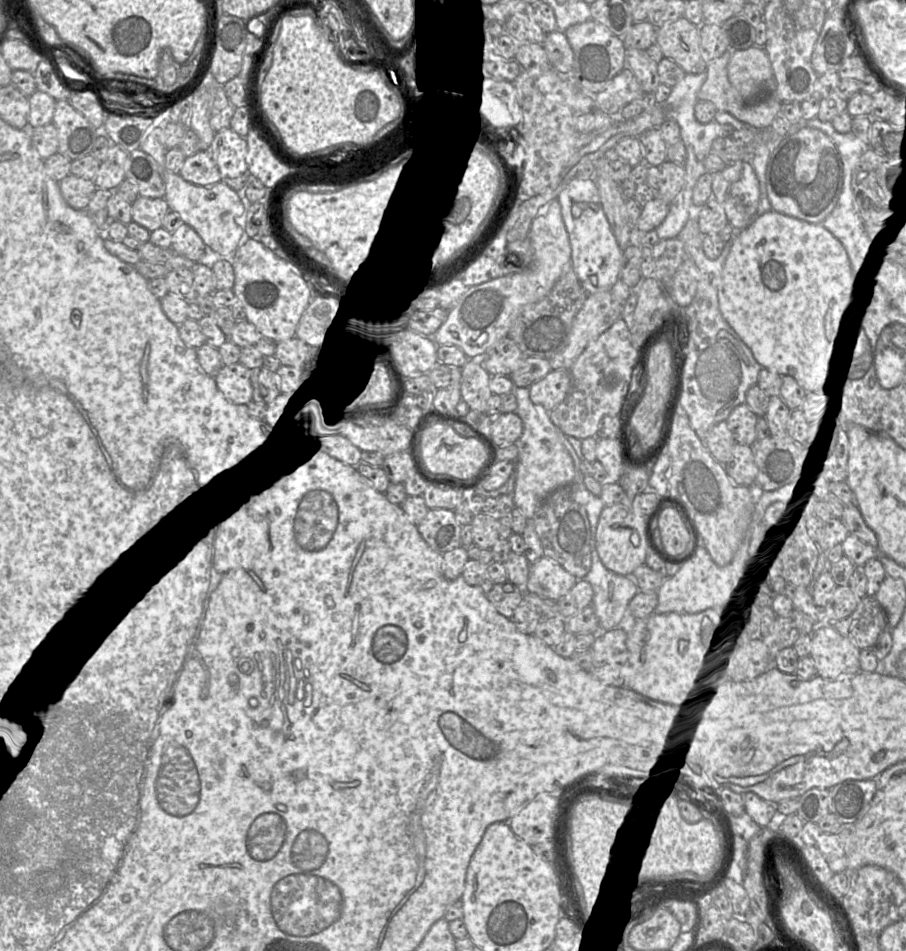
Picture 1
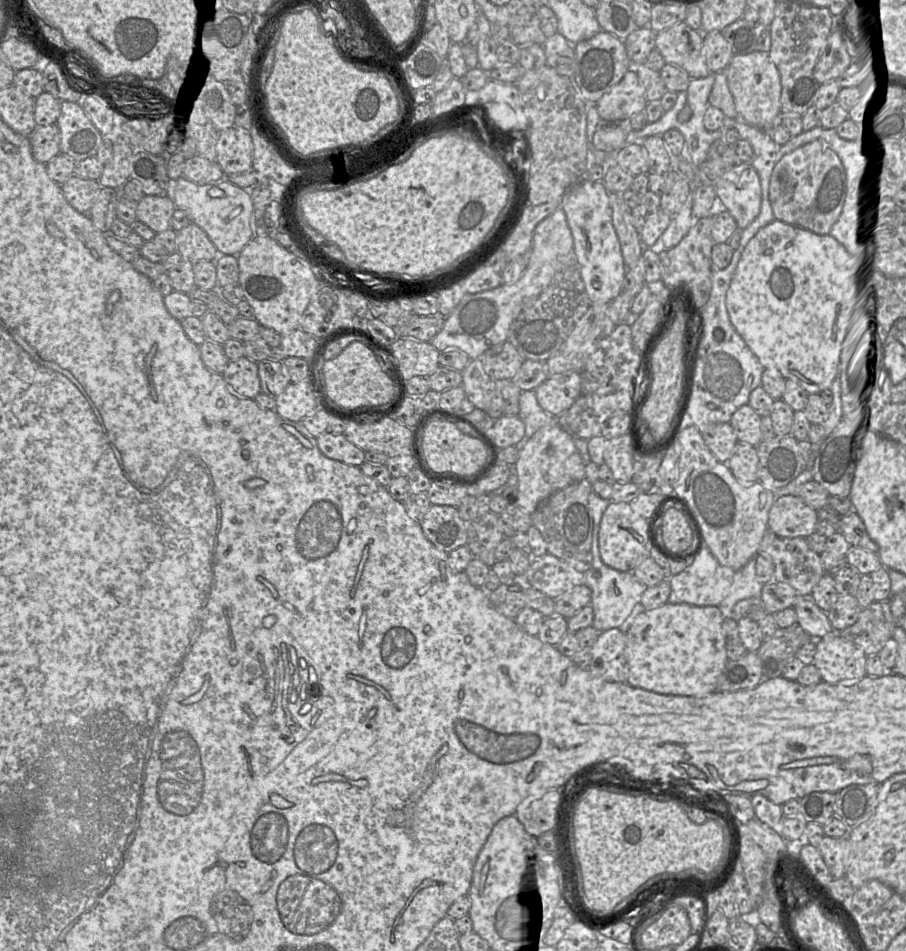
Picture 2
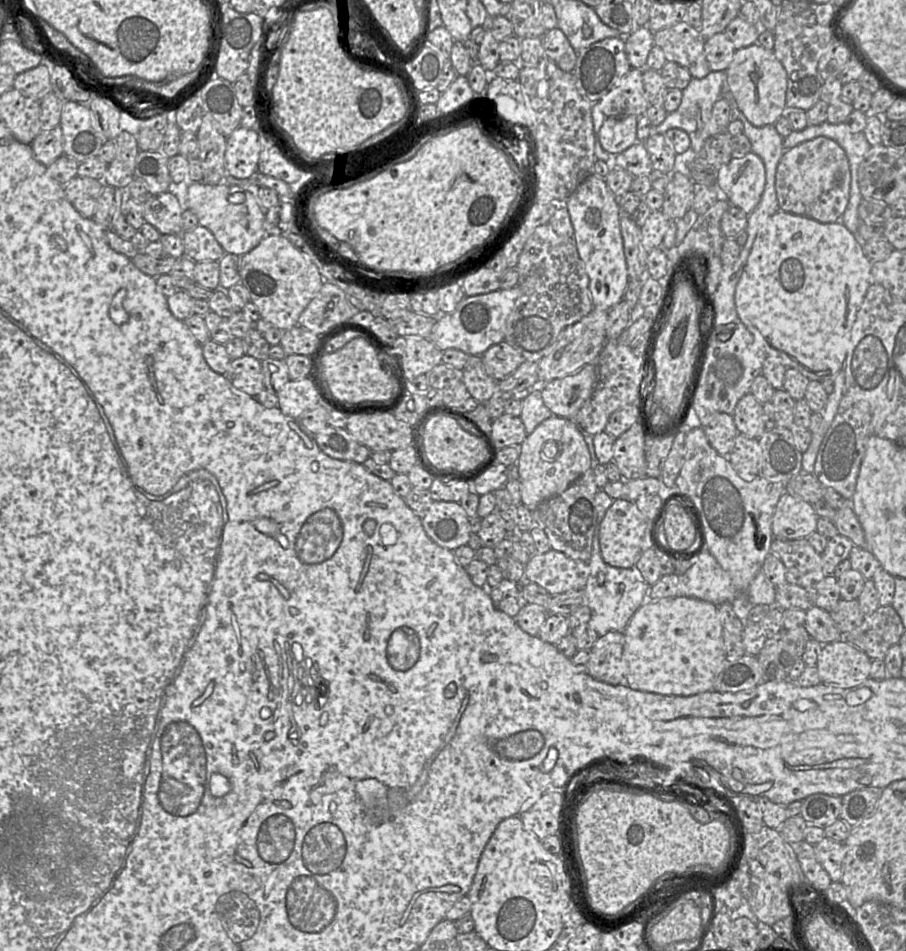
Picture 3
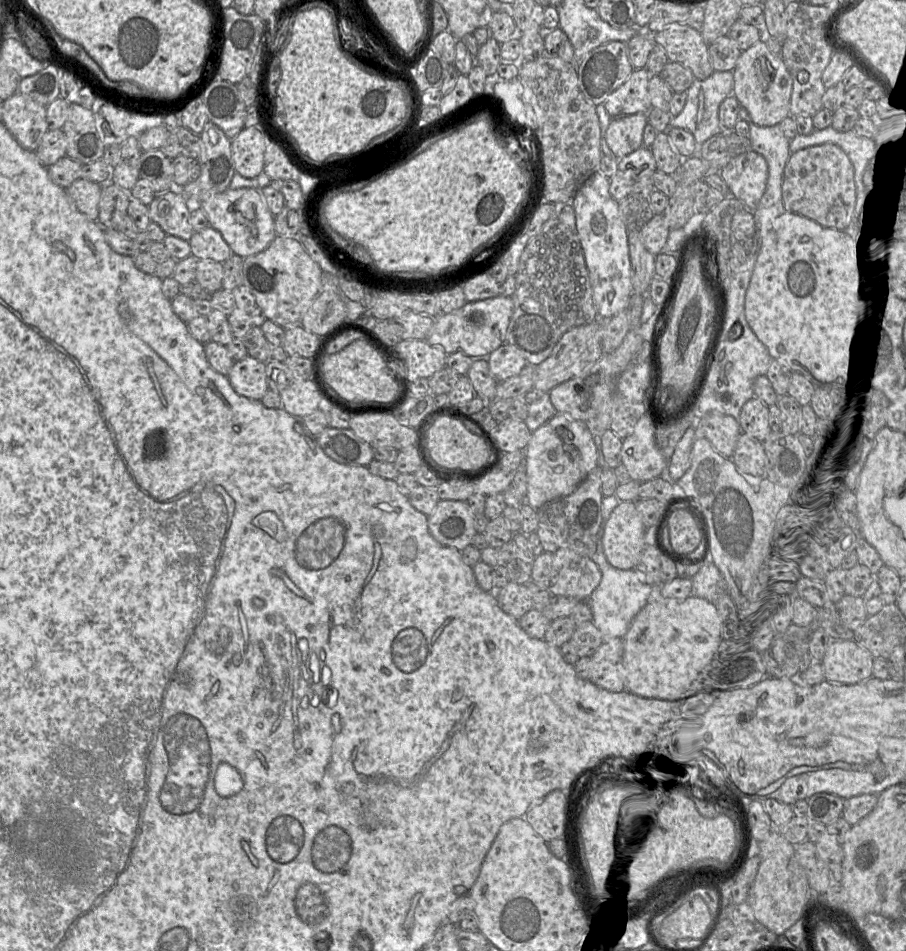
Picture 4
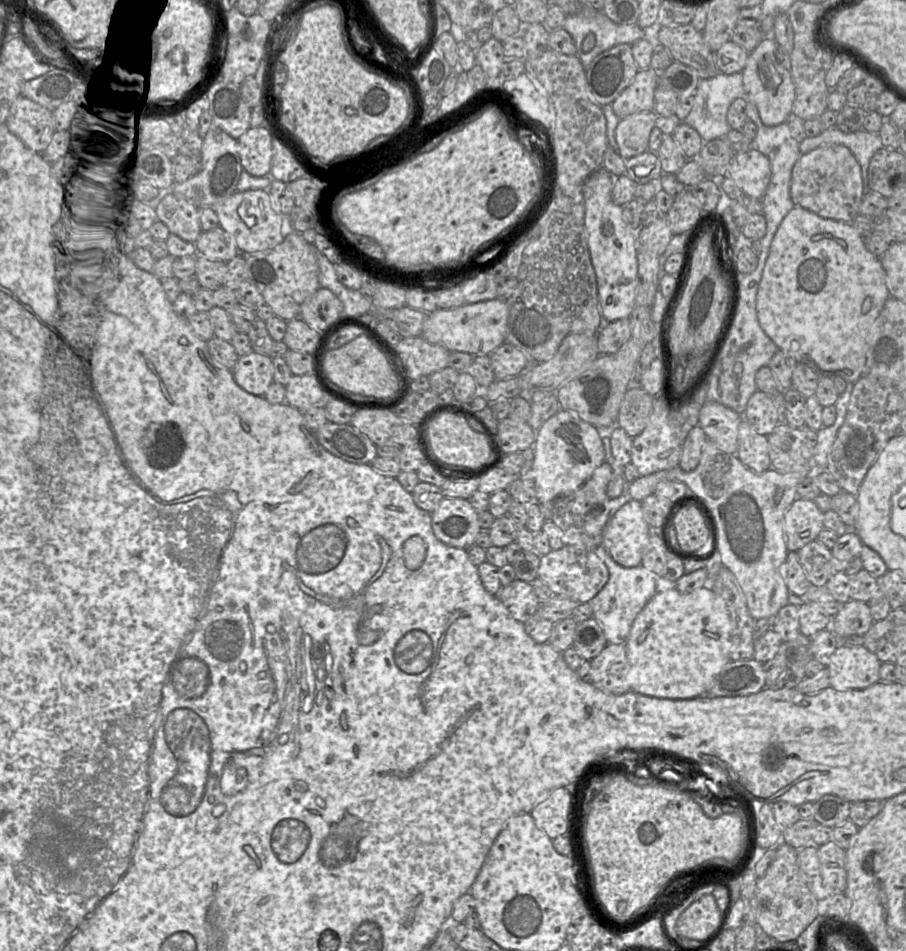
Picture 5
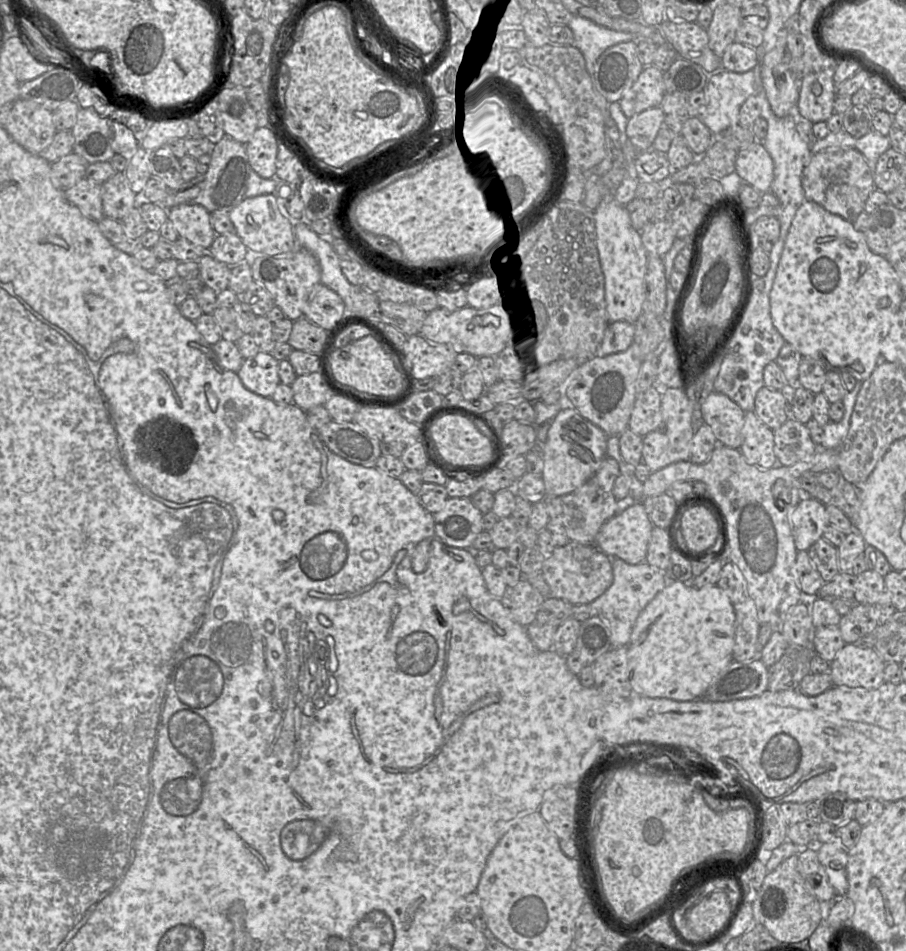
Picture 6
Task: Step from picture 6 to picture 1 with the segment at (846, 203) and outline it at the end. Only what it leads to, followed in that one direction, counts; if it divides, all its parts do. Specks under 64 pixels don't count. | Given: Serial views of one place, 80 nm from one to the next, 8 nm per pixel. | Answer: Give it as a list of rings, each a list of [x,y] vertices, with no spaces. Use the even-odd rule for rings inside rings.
[[[801,126],[796,132],[782,138],[771,152],[767,164],[766,187],[771,208],[809,223],[822,224],[838,203],[843,188],[843,164],[831,139],[821,130]]]

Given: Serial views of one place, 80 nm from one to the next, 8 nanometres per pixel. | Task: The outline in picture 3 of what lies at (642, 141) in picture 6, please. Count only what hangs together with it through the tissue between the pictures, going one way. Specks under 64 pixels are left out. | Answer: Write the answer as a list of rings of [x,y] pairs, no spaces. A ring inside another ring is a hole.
[[[638,117],[607,118],[598,133],[602,148],[610,154],[620,154],[638,142]]]

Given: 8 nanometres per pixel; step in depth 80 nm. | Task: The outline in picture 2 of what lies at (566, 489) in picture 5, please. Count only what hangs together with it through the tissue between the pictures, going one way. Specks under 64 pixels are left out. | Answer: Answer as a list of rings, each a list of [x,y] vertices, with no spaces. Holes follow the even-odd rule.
[[[558,424],[539,429],[519,446],[514,464],[517,475],[517,506],[532,515],[555,492],[585,478],[585,463],[573,437]]]

